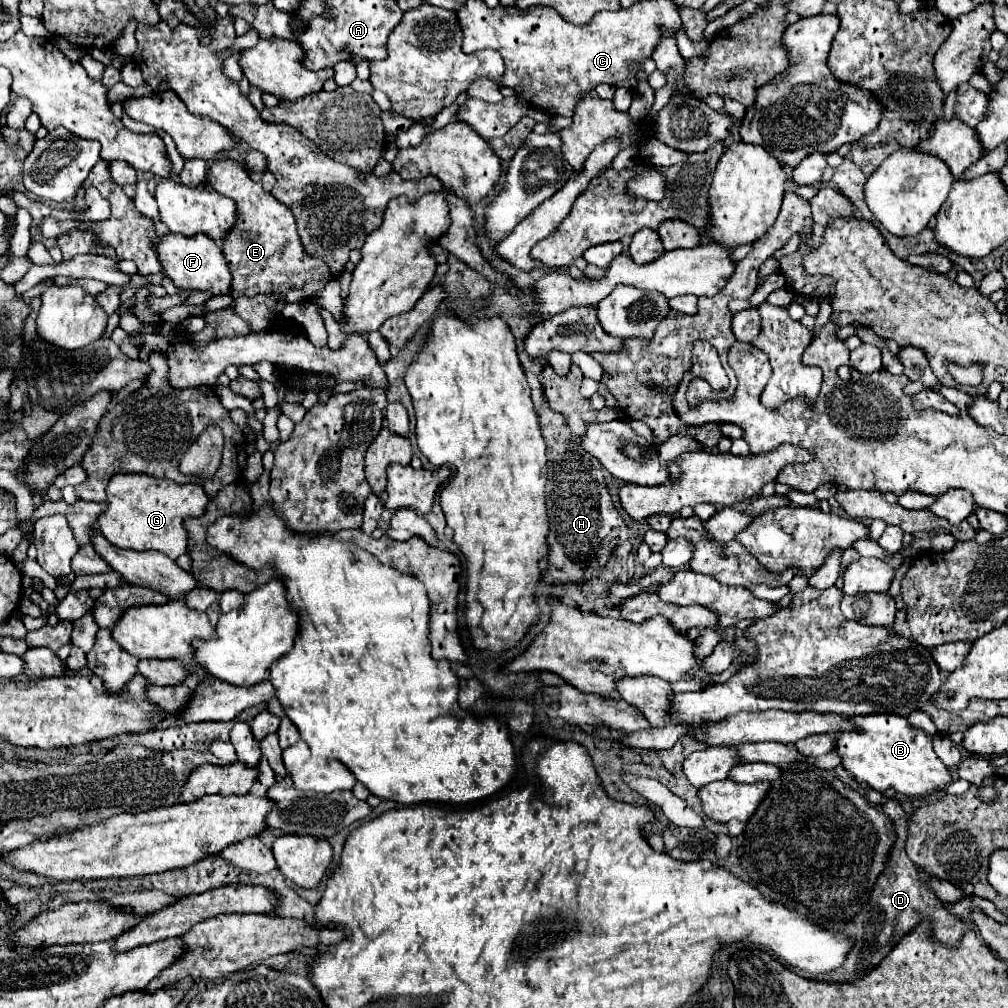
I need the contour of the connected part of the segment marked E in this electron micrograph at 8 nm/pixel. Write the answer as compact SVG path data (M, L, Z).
M218 160L208 170L208 182L216 192L236 202L236 226L226 236L222 248L232 272L234 298L242 294L276 294L286 296L288 300L298 296L300 302L306 302L332 280L324 260L312 258L308 252L304 252L290 208L266 192L262 184L252 182L244 166L240 166L236 160Z

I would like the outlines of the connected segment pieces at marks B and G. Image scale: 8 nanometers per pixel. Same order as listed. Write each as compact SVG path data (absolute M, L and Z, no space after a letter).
M866 714L854 716L852 722L862 732L842 732L838 736L838 754L842 756L844 768L870 788L882 792L892 788L904 796L924 796L936 790L944 790L950 784L950 770L940 762L932 750L932 738L920 728L914 728L902 716L888 714Z
M114 474L106 488L108 510L98 520L98 530L118 548L158 550L176 560L188 552L184 518L206 512L208 496L200 484L176 484L166 478L144 474Z

